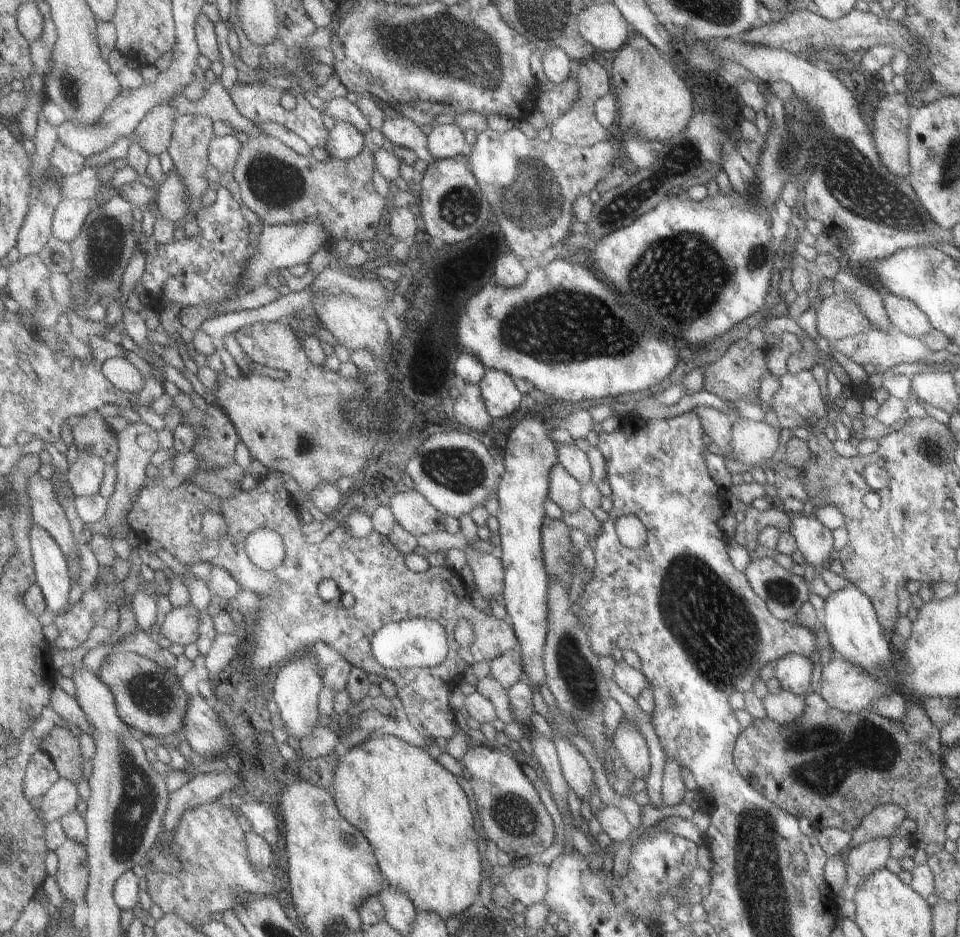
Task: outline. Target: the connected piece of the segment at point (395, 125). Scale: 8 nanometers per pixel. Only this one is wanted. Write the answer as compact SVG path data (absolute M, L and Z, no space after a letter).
M400 116L386 117L381 129L395 146L413 149L421 160L429 164L433 162L433 156L429 152L428 134L425 134L420 127L413 120Z

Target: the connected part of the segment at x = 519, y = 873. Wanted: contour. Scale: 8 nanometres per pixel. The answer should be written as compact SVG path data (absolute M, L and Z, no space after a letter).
M529 863L524 867L513 869L509 874L495 879L503 883L509 892L527 908L544 902L548 887L549 866Z

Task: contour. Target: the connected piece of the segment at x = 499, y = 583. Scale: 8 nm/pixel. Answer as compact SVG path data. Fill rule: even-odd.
M468 544L470 550L466 552L468 556L468 566L473 569L477 590L489 603L504 602L504 566L498 552L485 554L478 552Z

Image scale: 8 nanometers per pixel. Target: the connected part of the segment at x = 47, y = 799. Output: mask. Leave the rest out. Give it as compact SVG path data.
M61 778L40 797L38 812L45 823L51 823L75 811L80 802L81 796L75 783Z

